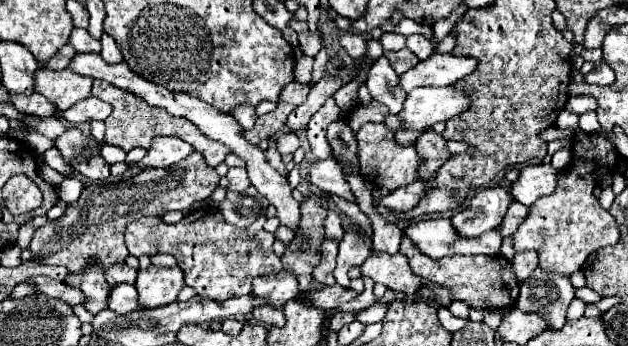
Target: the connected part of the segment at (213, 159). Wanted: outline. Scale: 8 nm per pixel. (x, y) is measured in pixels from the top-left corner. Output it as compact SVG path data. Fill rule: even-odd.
M95 80L93 82L93 96L109 102L113 106L113 112L111 116L105 120L105 126L107 126L107 132L105 132L105 144L111 144L111 146L117 146L125 152L129 152L131 148L149 148L153 136L157 134L165 134L165 136L177 136L185 142L189 142L197 152L201 152L207 160L209 166L217 166L225 160L225 156L231 152L225 144L217 142L217 140L209 140L195 124L191 124L189 120L185 118L175 118L175 116L169 116L163 108L153 108L149 104L145 104L145 100L141 100L139 96L133 96L131 92L125 92L121 88L113 88L111 84L105 84L103 80Z

